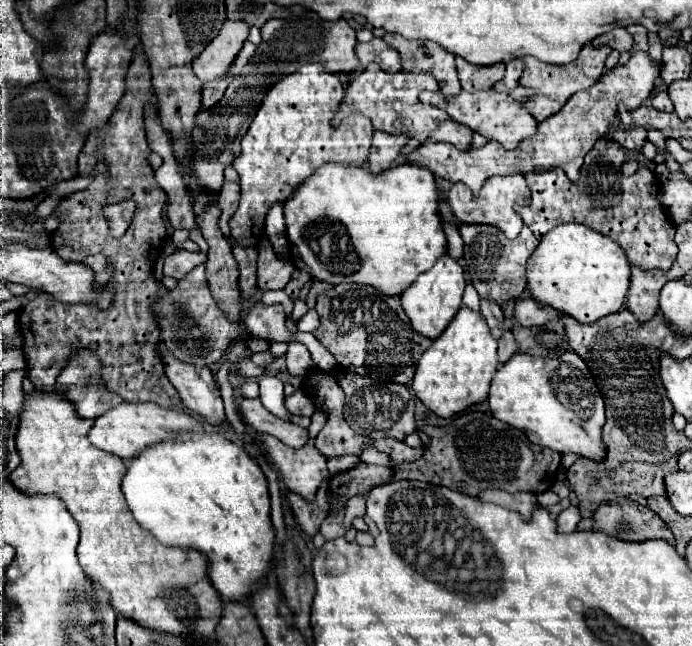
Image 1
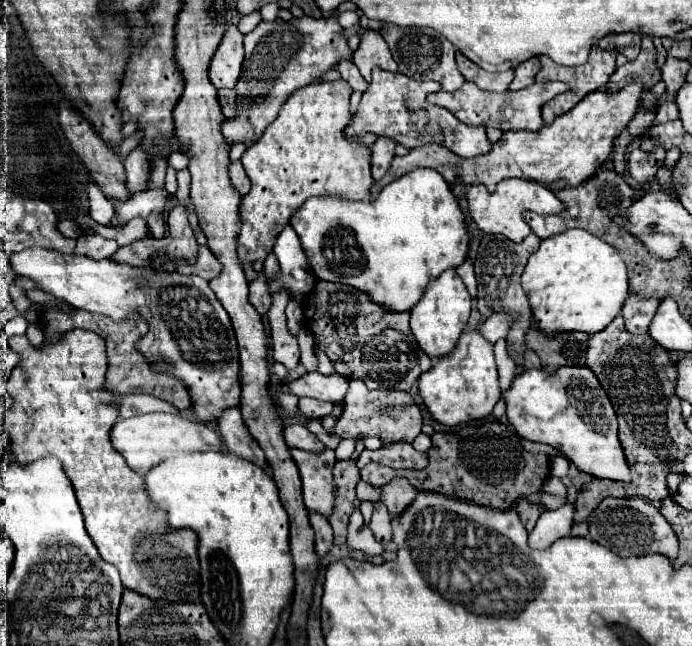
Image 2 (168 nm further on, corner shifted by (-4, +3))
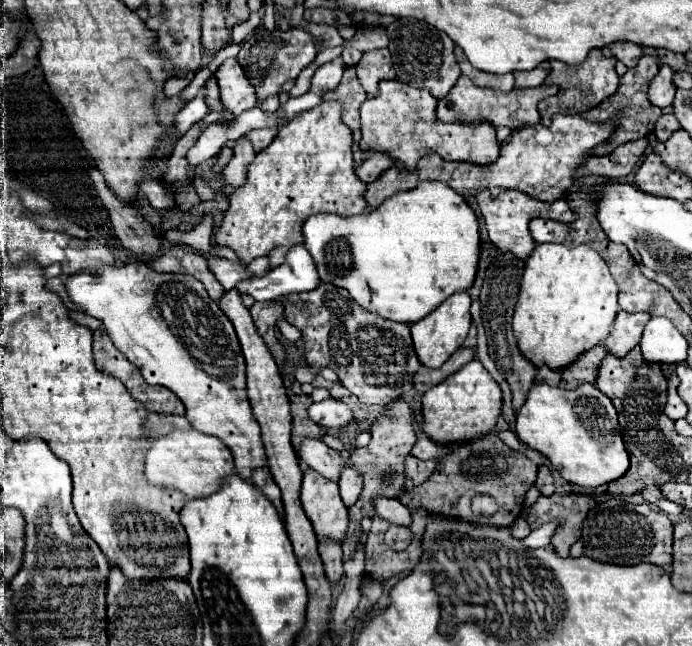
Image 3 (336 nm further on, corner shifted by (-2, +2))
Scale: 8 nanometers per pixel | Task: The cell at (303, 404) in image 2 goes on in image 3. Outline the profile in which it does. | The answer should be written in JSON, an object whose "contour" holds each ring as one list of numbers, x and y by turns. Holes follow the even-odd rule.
{"contour":[[327,398,323,402,313,402,309,406,309,418,325,428,341,428,351,422,351,408,339,400]]}

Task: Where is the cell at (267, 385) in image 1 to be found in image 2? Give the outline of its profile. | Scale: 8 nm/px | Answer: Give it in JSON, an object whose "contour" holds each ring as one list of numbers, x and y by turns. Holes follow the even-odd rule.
{"contour":[[307,373,305,377,289,383,291,393,295,393,297,397,317,397,331,403,341,401,347,393,347,387,349,381,337,373,331,377,325,377,321,373]]}

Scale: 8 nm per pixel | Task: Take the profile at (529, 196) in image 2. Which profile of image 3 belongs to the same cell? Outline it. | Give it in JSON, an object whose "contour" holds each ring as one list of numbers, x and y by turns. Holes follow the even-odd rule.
{"contour":[[483,190,477,194,477,206,479,206,479,212,485,220,489,240,501,250,511,250,517,258,527,258,531,254,531,250,535,248,535,240,529,234,529,220,531,218,553,218,553,220,559,220,565,224,573,222,577,218,565,200,539,202,537,198,531,198,529,194,523,194,519,190,503,190,495,198,489,196,489,190],[555,210,557,210,557,214,555,214]]}

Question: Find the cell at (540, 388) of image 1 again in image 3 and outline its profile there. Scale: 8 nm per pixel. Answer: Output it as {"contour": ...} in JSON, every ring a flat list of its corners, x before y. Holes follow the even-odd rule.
{"contour":[[535,382,517,412,515,432,523,444,547,456,571,484,595,488,621,478,629,468,629,454,621,440,617,412,609,398,589,382,579,384,575,390]]}

